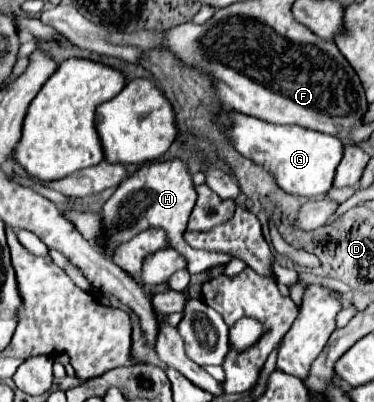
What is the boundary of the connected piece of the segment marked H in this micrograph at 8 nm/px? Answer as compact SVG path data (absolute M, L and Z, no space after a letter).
M169 160L169 162L153 162L143 166L139 172L129 176L115 192L113 196L103 204L101 216L103 216L103 232L99 236L101 250L107 254L113 254L113 250L129 242L133 236L147 228L163 228L167 234L169 244L179 244L179 254L187 260L187 270L191 274L201 272L215 264L215 254L209 254L205 250L193 250L185 238L183 232L187 228L187 218L195 206L195 188L191 174L187 172L185 162L181 160Z

